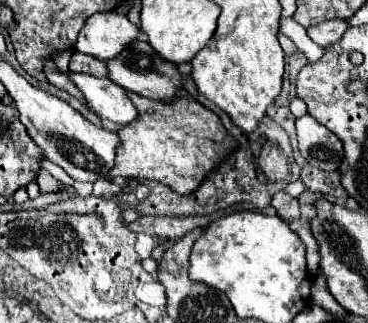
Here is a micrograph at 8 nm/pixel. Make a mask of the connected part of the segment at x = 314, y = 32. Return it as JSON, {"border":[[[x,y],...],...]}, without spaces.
{"border":[[[333,18],[333,20],[319,22],[315,26],[309,26],[307,28],[307,36],[313,42],[317,42],[319,46],[331,46],[333,42],[337,42],[343,36],[345,30],[347,30],[347,20]]]}

